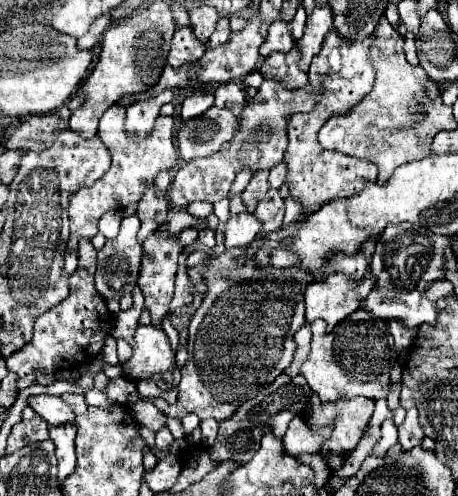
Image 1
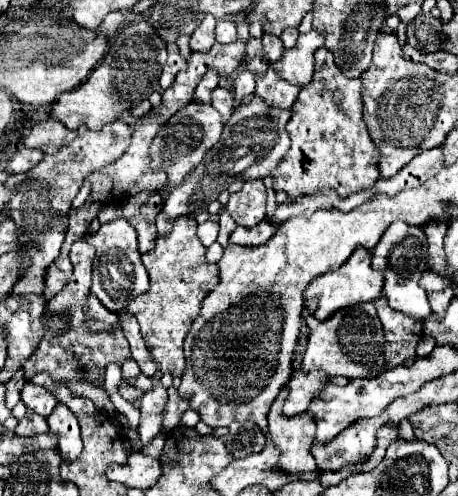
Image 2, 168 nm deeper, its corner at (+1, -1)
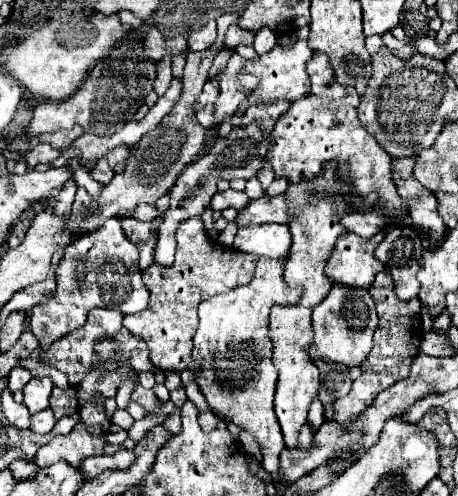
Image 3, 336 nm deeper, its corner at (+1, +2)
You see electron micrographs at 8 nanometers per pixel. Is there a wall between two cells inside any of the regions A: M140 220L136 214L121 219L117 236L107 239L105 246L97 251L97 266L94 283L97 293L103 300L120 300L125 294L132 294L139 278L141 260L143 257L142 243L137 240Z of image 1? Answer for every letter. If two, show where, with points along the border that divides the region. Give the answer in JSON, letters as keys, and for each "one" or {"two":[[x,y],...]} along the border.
{"A":"one"}

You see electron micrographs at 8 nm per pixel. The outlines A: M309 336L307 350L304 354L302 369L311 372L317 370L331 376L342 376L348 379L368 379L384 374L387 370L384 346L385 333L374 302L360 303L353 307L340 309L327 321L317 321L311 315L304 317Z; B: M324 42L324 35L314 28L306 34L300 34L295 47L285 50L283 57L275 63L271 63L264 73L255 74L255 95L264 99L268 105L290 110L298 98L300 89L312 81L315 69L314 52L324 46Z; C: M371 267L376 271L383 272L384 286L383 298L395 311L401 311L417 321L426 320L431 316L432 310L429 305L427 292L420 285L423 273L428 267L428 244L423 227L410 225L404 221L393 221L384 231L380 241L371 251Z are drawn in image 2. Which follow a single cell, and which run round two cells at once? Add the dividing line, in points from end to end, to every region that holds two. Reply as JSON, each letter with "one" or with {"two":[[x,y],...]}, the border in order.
{"A":"one","B":{"two":[[269,65],[286,80],[297,83],[301,87]]},"C":"one"}

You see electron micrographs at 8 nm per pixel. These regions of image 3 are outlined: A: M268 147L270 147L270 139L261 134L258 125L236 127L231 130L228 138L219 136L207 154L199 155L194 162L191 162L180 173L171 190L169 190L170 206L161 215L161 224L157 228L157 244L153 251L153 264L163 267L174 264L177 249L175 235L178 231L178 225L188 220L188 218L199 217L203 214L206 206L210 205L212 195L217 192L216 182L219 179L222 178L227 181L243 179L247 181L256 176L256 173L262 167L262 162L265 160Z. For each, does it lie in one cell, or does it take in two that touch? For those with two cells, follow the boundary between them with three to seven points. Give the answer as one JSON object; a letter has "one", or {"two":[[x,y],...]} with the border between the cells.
{"A":"one"}

